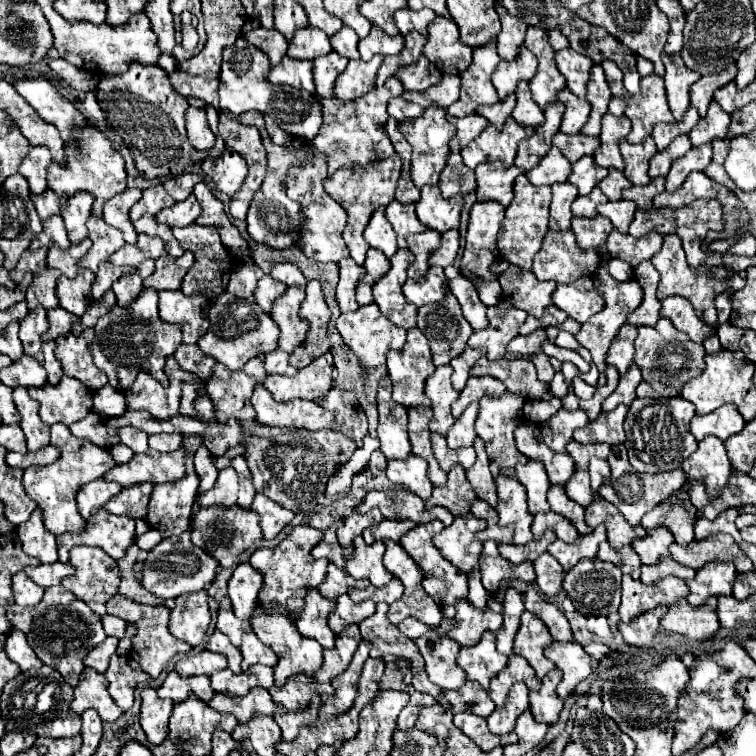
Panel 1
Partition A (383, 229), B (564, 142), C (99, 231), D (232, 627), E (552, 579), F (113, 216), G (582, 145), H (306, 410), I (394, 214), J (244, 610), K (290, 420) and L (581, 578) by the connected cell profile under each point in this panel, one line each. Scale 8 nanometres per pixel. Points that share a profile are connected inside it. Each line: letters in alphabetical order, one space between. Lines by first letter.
A
B G
C
D
E
F
H K
I
J
L

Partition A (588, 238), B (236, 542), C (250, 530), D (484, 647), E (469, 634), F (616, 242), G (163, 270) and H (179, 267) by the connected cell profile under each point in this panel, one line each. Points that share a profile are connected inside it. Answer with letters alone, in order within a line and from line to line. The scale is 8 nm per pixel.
A
B C
D
E
F
G H

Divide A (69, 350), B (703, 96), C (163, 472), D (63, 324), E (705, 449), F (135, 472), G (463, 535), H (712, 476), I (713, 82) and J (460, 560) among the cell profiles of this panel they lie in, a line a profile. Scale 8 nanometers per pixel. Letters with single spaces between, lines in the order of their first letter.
A
B I
C F
D
E H
G J

